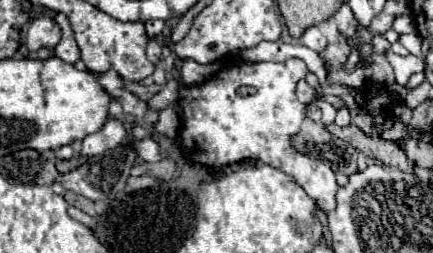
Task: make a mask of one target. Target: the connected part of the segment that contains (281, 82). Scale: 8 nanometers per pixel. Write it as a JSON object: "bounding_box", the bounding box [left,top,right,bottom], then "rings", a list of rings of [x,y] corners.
{"bounding_box":[179,59,335,213],"rings":[[[287,59],[283,63],[239,63],[227,69],[217,71],[209,81],[203,85],[181,85],[179,87],[179,117],[181,117],[181,145],[187,151],[189,159],[193,163],[199,163],[207,169],[221,169],[225,165],[243,161],[243,159],[261,159],[263,163],[283,169],[287,175],[295,177],[295,181],[307,191],[307,195],[327,213],[331,207],[335,207],[335,173],[331,167],[317,159],[299,153],[293,145],[291,139],[293,135],[299,133],[301,121],[305,119],[307,105],[299,103],[295,95],[297,81],[307,75],[307,65],[301,59]]]}

